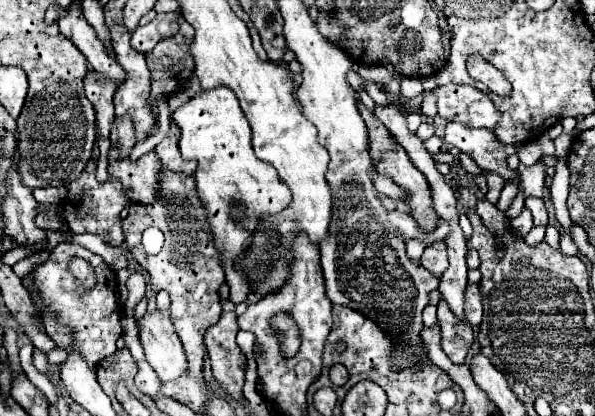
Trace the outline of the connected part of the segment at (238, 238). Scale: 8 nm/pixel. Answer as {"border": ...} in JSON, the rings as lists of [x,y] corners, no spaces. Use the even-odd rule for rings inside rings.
{"border":[[[227,87],[197,93],[171,115],[171,121],[181,129],[181,155],[185,159],[197,159],[195,182],[198,195],[209,211],[215,245],[219,247],[227,283],[231,287],[229,299],[237,305],[249,297],[251,285],[243,271],[235,269],[235,261],[251,247],[251,241],[247,239],[255,233],[259,221],[267,215],[277,215],[291,205],[291,191],[283,179],[279,179],[273,165],[255,157],[251,147],[251,127],[237,97]]]}

